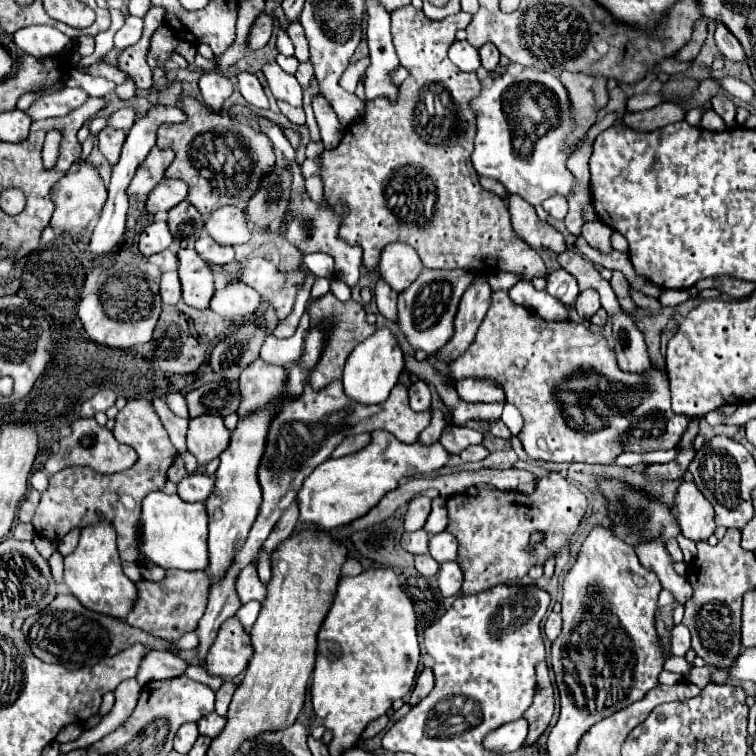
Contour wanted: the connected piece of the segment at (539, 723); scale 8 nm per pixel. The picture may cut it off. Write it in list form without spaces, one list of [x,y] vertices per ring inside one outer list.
[[[545,661],[537,663],[535,675],[537,675],[535,697],[533,697],[533,703],[531,703],[529,711],[523,713],[523,719],[527,719],[527,723],[529,723],[529,733],[527,733],[525,745],[535,745],[539,741],[543,731],[549,727],[549,721],[553,717],[553,705],[555,705],[553,687],[551,687],[551,681],[549,681]]]

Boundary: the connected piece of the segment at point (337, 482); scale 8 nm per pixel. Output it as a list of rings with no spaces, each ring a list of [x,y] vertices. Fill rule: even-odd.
[[[377,429],[367,447],[341,459],[327,459],[319,467],[315,467],[315,471],[305,479],[301,491],[297,493],[297,503],[301,511],[301,521],[297,529],[305,523],[315,523],[325,531],[331,531],[353,523],[355,519],[367,515],[373,507],[377,507],[381,497],[393,491],[401,479],[409,479],[421,473],[433,473],[445,467],[447,461],[449,453],[439,441],[433,445],[405,445],[389,435],[389,431]]]

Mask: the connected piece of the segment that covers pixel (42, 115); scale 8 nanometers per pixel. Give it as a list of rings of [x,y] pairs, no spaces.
[[[63,87],[61,91],[39,97],[25,113],[31,117],[31,121],[47,119],[47,117],[63,117],[69,111],[73,111],[73,107],[79,107],[87,97],[89,95],[83,89]]]

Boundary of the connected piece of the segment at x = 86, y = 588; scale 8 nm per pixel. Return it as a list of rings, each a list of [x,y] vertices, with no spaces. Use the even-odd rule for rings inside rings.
[[[101,515],[97,523],[83,527],[77,549],[65,557],[65,583],[83,607],[101,615],[125,619],[137,601],[137,587],[129,577],[123,575],[115,537],[113,525],[105,517],[101,519]]]

